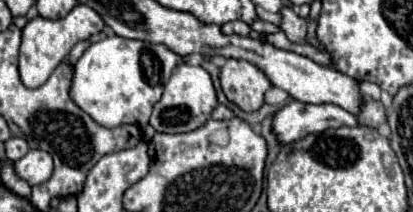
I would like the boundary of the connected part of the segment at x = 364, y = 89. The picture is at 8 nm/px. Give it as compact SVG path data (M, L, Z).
M359 81L359 91L365 99L379 99L379 95L381 95L381 89L369 81Z

